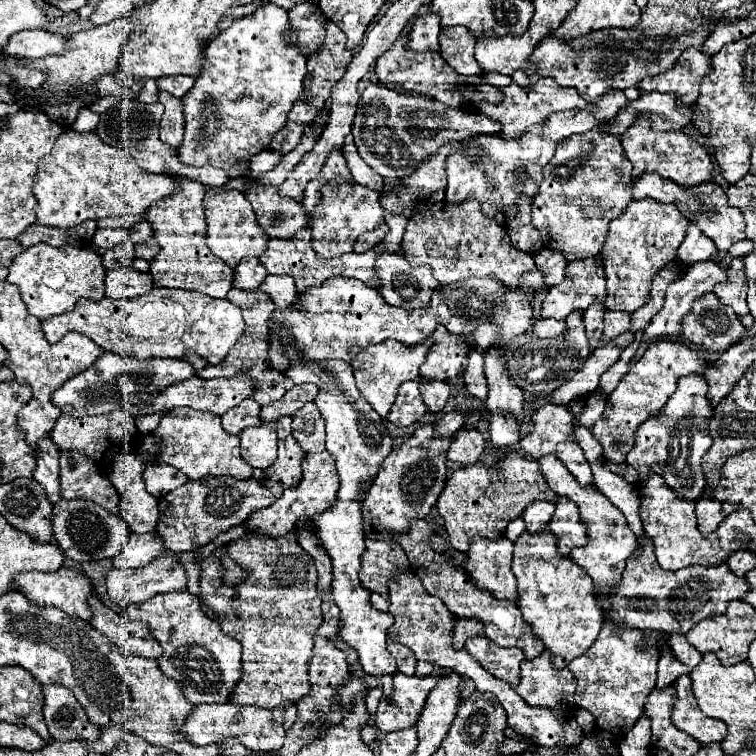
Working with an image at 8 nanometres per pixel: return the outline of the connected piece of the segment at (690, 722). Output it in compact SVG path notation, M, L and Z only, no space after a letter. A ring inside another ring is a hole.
M689 676L677 678L673 684L677 688L677 700L673 706L673 724L687 732L693 740L699 744L711 744L711 742L721 742L727 734L727 726L721 720L705 716L695 702L695 696L691 692L691 680Z

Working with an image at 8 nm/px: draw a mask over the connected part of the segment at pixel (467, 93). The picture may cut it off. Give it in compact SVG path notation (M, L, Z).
M399 36L397 44L393 44L393 48L389 52L385 52L377 64L375 64L375 74L377 80L381 84L385 84L391 90L409 94L409 92L417 92L417 94L425 94L431 96L447 106L475 106L479 108L481 102L489 102L489 104L499 104L503 100L503 92L497 86L491 86L485 82L483 76L473 76L473 78L465 78L461 74L457 74L443 58L439 52L415 52L407 48L409 38L407 36Z

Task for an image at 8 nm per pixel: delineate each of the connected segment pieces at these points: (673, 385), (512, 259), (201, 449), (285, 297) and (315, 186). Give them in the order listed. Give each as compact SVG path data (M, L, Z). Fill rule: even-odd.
M673 340L651 342L649 348L631 364L629 372L623 376L619 386L607 396L607 404L601 418L591 426L593 436L597 436L599 444L603 446L605 460L613 464L623 464L627 454L635 446L637 428L649 416L661 412L669 396L677 390L677 380L689 374L703 376L709 366L711 362L705 358L705 354L697 352L695 348L689 348L683 342L673 342Z
M467 198L461 204L441 202L417 212L407 224L401 248L413 268L429 266L439 284L451 284L471 276L495 276L503 286L517 288L521 286L521 276L535 268L533 258L517 252L509 244L505 228L489 218L475 198Z
M173 408L169 410L159 426L151 432L159 440L159 450L155 460L161 464L175 466L179 472L189 476L189 480L199 480L203 476L233 476L239 480L251 478L253 468L239 456L239 436L227 434L221 428L221 418L211 412Z
M267 274L267 278L261 284L261 290L269 294L269 298L275 302L277 308L293 308L299 304L295 282L291 276L275 276Z
M313 180L309 182L307 190L305 190L305 198L303 198L303 206L311 212L313 206L317 206L317 202L321 200L321 194L319 194L319 188L323 186L323 180Z

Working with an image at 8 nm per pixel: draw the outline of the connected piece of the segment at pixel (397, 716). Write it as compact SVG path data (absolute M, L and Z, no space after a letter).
M439 668L439 674L431 674L425 678L419 676L405 676L401 672L393 674L393 700L381 698L379 708L375 712L375 726L383 732L393 732L393 730L405 730L413 726L423 712L425 700L429 692L435 688L439 682L437 676L445 676L447 670Z

